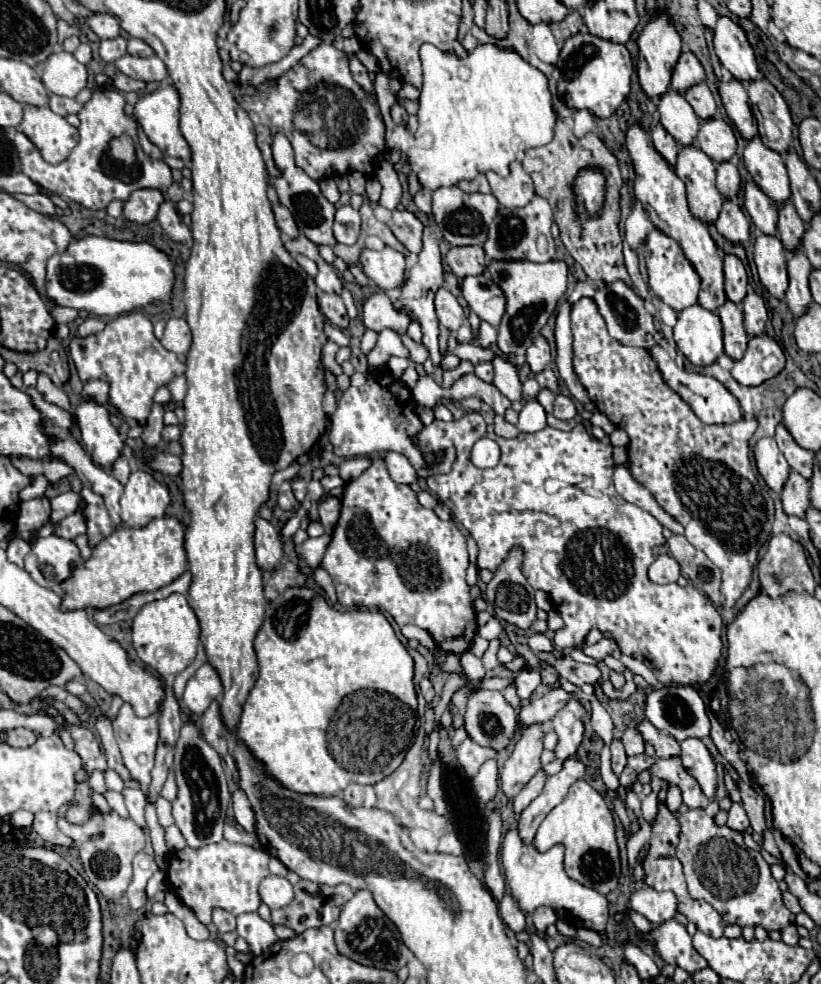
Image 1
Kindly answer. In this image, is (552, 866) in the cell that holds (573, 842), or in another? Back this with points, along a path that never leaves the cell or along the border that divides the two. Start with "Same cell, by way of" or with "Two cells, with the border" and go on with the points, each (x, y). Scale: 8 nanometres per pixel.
Two cells, with the border (533, 844), (538, 852), (543, 853), (555, 845), (563, 844), (565, 848), (564, 863), (566, 874), (586, 888)

